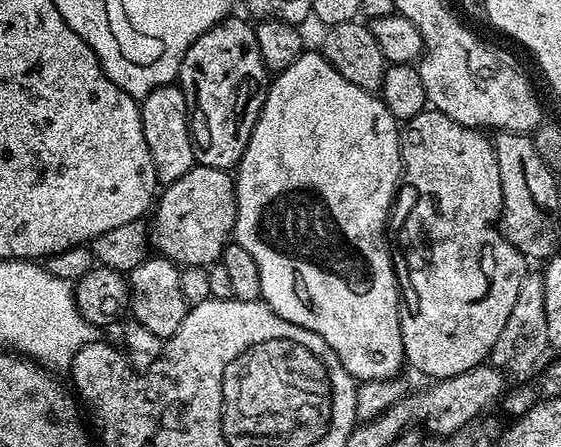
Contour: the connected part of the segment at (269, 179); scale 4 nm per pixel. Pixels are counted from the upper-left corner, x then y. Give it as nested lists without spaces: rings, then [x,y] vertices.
[[[307,50],[297,58],[297,62],[293,62],[293,66],[278,73],[270,81],[263,109],[249,138],[249,146],[245,146],[245,154],[233,172],[237,198],[233,240],[234,243],[245,246],[245,250],[253,254],[253,262],[257,262],[257,271],[261,274],[262,303],[281,318],[305,330],[313,330],[313,334],[325,338],[337,358],[341,358],[341,366],[345,366],[345,370],[349,370],[349,374],[359,382],[389,380],[400,375],[405,364],[403,335],[399,323],[399,283],[395,280],[395,267],[391,264],[391,249],[385,235],[389,223],[387,215],[390,214],[391,203],[395,200],[395,187],[399,180],[401,184],[400,139],[400,125],[376,93],[361,90],[361,86],[353,86],[353,82],[341,78],[341,74],[337,74],[337,70],[333,70],[333,66],[318,51]]]

